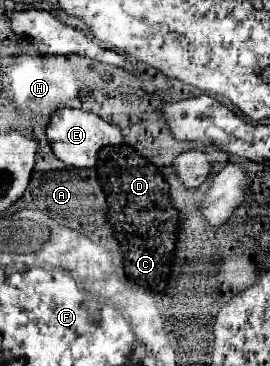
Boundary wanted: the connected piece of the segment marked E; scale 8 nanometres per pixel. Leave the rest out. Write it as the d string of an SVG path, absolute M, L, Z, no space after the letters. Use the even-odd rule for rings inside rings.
M60 108L50 116L50 122L46 126L46 138L52 146L54 156L74 168L92 168L96 164L96 156L102 146L112 146L112 144L124 142L120 130L114 124L104 122L102 118L98 118L92 112L72 110L72 108Z

